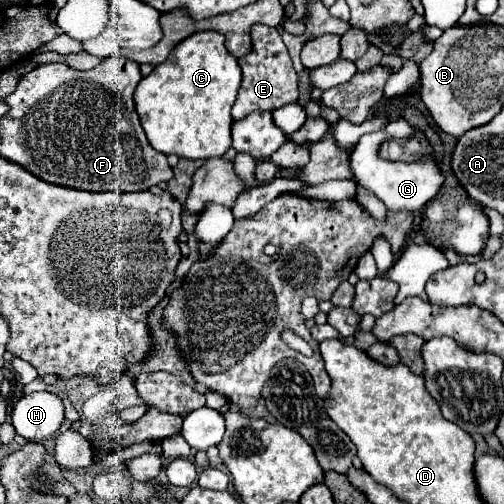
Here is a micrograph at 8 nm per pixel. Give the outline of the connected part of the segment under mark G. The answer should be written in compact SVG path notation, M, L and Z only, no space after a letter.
M397 118L397 120L391 120L383 132L365 134L349 156L349 166L351 166L351 172L353 172L353 180L361 188L365 188L367 192L375 194L387 206L387 210L391 210L391 212L401 212L401 210L419 212L437 194L439 186L443 184L443 174L439 172L433 158L421 160L417 164L413 164L413 162L411 164L409 162L387 162L387 160L379 158L379 154L377 154L379 144L383 140L387 140L387 136L407 138L407 136L411 136L411 126L407 124L405 118Z

